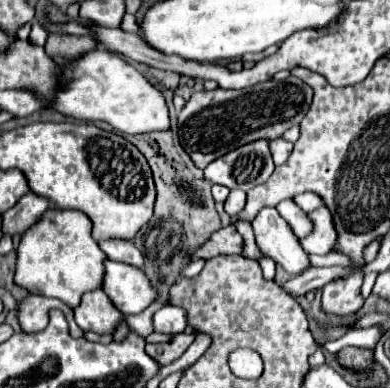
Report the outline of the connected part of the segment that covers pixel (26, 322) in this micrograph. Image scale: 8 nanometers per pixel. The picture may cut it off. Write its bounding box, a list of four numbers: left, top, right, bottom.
[17,294,83,338]

